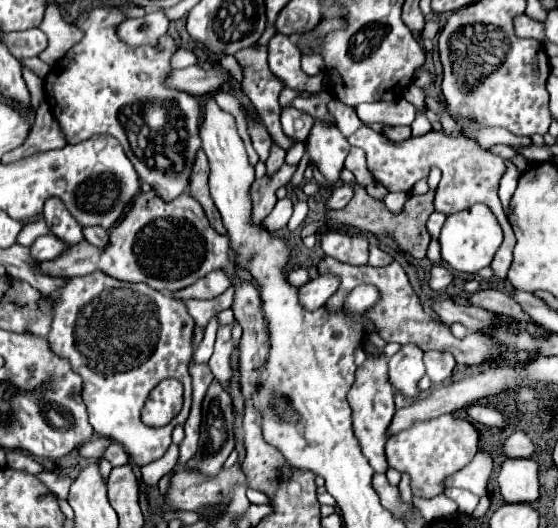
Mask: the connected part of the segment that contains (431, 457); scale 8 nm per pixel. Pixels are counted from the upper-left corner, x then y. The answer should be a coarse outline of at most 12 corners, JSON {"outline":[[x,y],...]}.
{"outline":[[449,413],[387,439],[389,467],[431,499],[479,451],[479,431]]}

